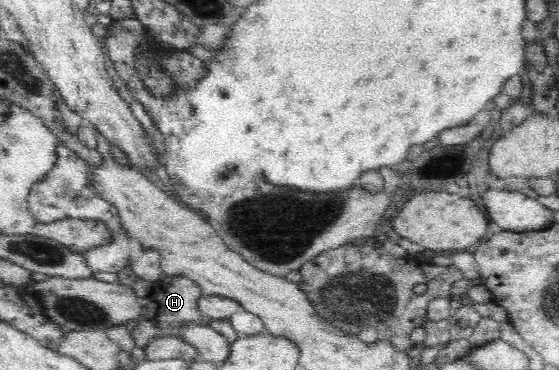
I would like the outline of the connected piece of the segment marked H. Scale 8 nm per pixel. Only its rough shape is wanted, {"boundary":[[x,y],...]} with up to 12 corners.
{"boundary":[[162,278],[131,325],[137,347],[179,337],[183,324],[208,325],[201,288]]}

